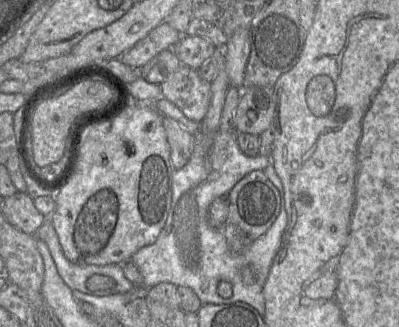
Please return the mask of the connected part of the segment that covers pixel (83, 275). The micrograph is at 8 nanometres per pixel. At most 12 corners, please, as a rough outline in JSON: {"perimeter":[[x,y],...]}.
{"perimeter":[[49,217],[35,235],[71,290],[108,296],[133,289],[123,264],[80,266],[63,253]]}

